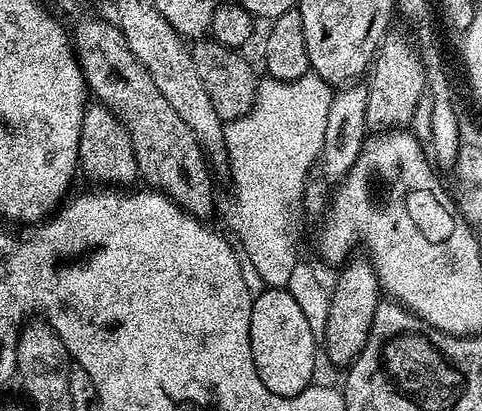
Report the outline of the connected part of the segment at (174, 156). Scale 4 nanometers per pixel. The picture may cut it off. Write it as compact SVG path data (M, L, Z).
M114 22L108 27L80 27L75 23L74 28L79 31L79 47L83 47L83 51L99 47L99 59L95 59L95 67L91 67L91 80L87 85L94 98L96 95L99 98L96 100L108 107L119 118L121 125L125 125L129 141L133 141L138 178L144 179L148 188L158 189L188 215L210 220L210 215L215 211L215 191L211 188L205 151L195 139L190 126L185 125L177 115L177 110L169 105L164 94L157 89L153 77L127 47Z

